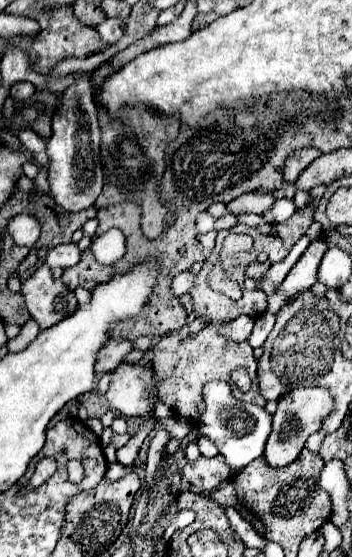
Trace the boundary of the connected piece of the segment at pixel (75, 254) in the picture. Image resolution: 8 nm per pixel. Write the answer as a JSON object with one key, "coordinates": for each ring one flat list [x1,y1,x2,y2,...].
{"coordinates":[[72,242,70,244,60,244,60,246,56,246,48,252,46,264,50,268,70,268,70,266,78,264,80,256,82,256,82,252,76,244,72,244]]}

